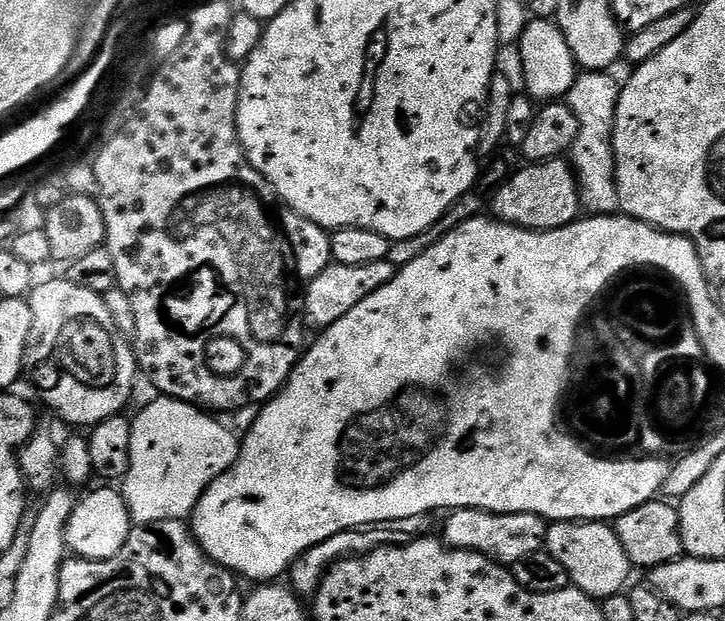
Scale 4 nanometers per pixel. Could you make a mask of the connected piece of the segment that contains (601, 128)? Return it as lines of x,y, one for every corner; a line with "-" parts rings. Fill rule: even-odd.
584,70
577,75
566,102
578,114
578,138
570,153
570,163
580,181
583,207
594,216
610,216
619,209
616,189
616,159
612,149
612,131
616,121
616,107
620,101
621,81
608,76
604,70

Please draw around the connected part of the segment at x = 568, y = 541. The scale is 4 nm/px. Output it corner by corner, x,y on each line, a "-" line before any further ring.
557,520
549,523
546,551
566,566
572,584
593,598
624,592
629,587
628,579
634,575
630,558
626,550
622,550
622,542
618,542
615,527
608,522

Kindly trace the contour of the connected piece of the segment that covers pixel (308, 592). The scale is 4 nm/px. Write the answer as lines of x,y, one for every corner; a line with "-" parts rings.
418,514
414,518
402,518
401,520
386,522
385,524
368,524
365,528
342,530
338,534
334,534
334,538
326,538
326,542
314,546
310,550
306,550
292,563
290,569
290,577
292,576
292,581
290,581
291,587
301,597
315,597
316,587
320,585
320,580
324,576
324,573
332,565
337,564
339,560
350,556
363,556
364,553
373,552
374,549
381,546
409,544
411,540
429,535
433,531
432,520
433,517
429,514

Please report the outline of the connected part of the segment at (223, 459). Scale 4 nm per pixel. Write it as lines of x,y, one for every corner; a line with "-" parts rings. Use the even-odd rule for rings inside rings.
170,396
155,398
137,416
131,417
130,466
122,481
122,495
133,525
162,522
163,520
187,521
198,506
205,490
220,477
229,472
240,456
241,437
235,436
224,424
219,424
215,415
205,409
174,400

